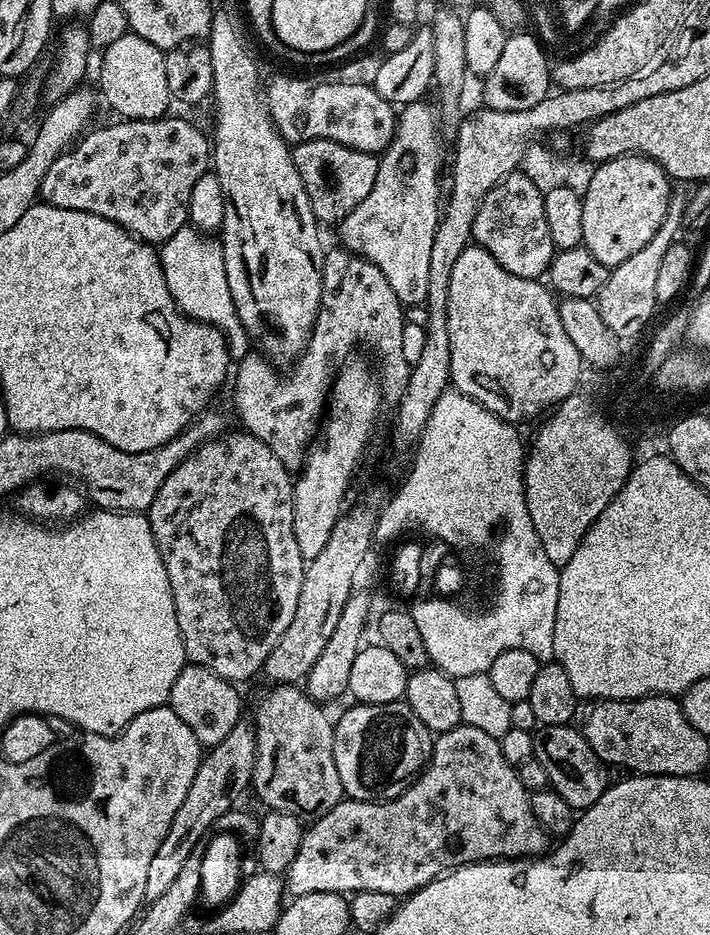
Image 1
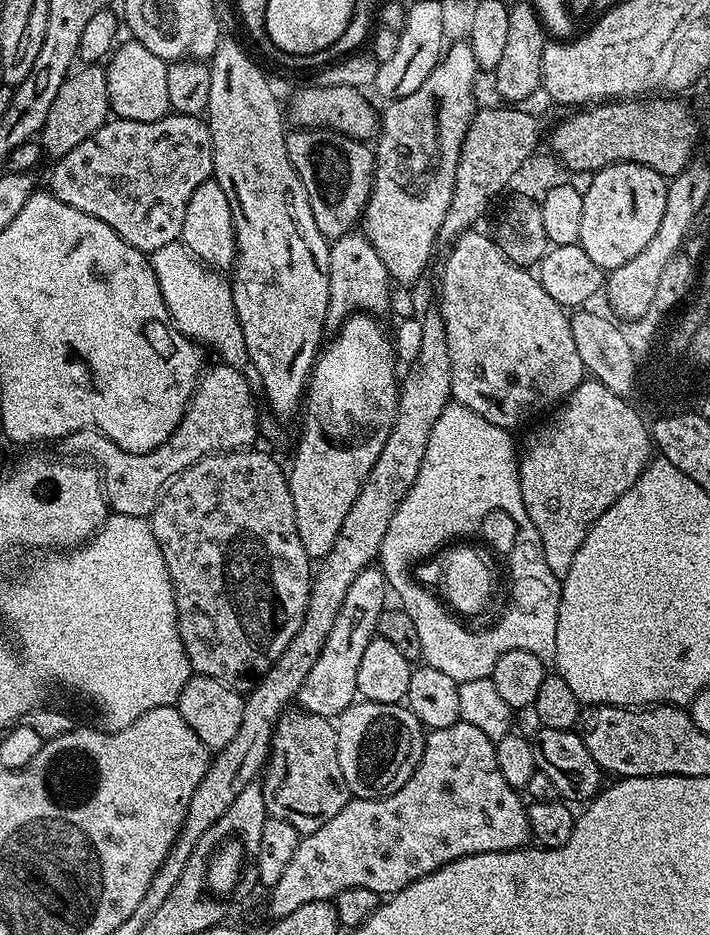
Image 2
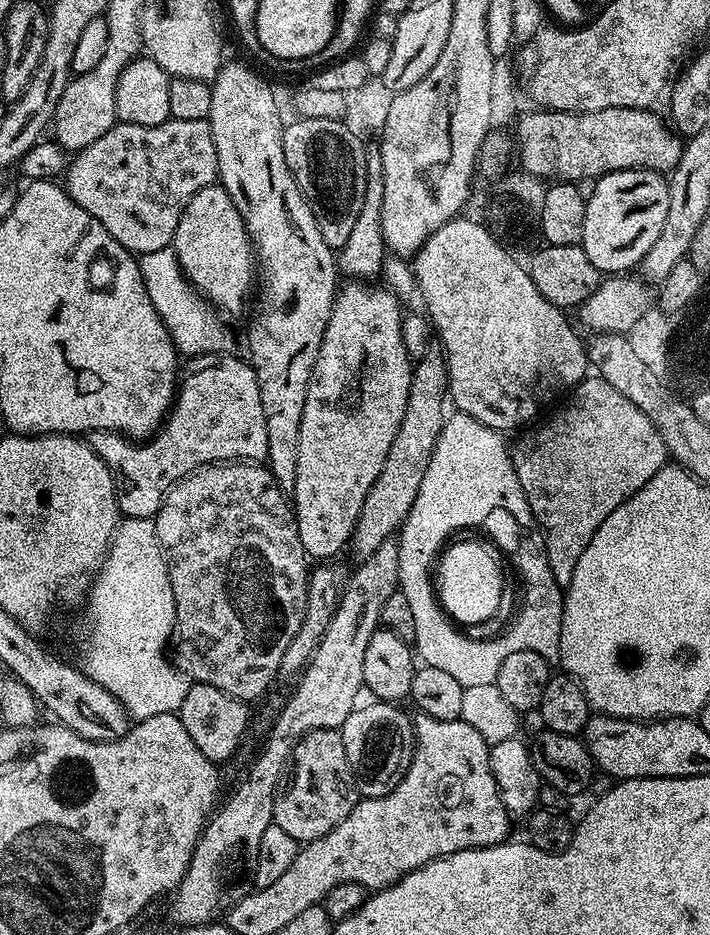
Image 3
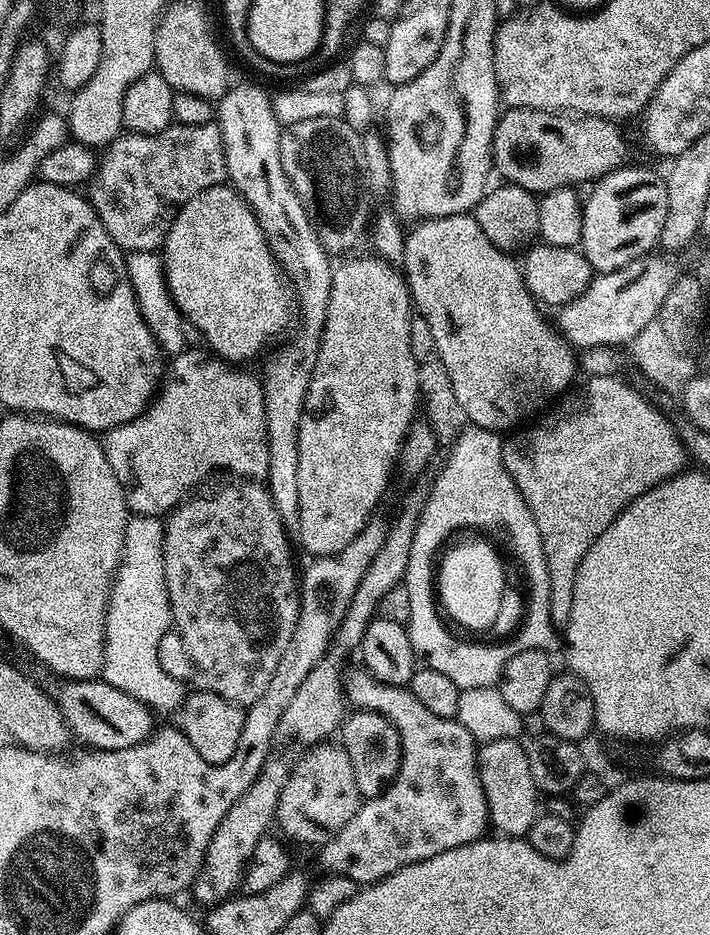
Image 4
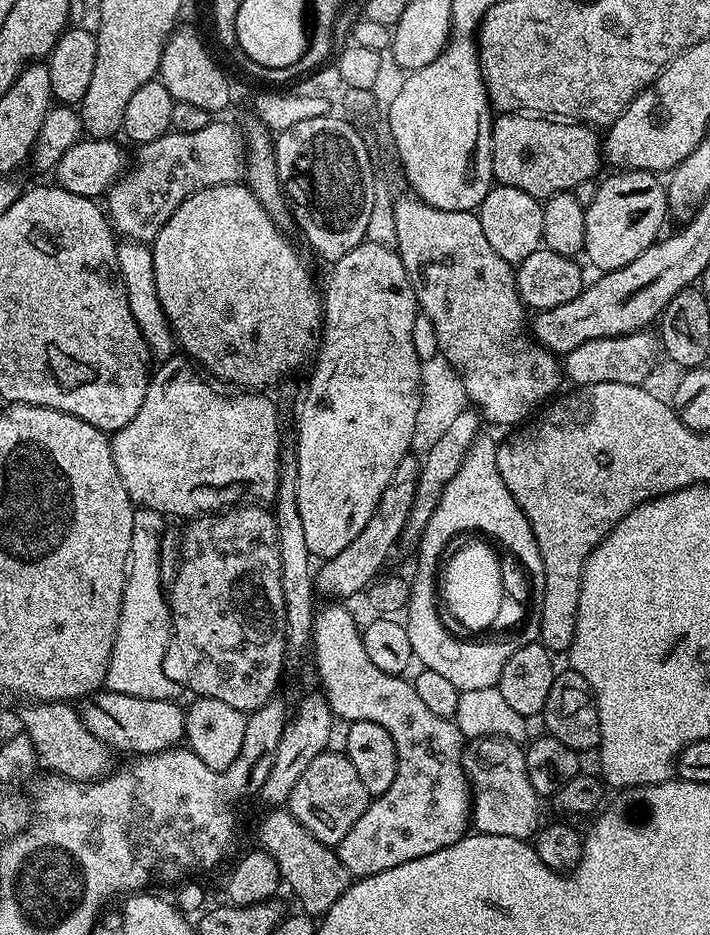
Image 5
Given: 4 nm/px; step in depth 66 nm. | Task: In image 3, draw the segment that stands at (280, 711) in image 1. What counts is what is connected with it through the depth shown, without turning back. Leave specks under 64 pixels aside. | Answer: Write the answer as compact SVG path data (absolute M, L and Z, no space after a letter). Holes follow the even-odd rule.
M335 728L308 732L293 744L287 780L274 796L272 823L282 826L282 830L297 842L317 840L330 834L358 802L350 762L346 762L346 746L342 746L342 738Z

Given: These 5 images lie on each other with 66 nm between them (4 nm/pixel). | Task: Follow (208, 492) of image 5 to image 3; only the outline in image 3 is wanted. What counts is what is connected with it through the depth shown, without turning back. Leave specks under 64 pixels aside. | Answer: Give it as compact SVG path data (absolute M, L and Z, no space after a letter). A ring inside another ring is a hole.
M217 354L215 356L194 356L190 364L196 369L178 384L176 399L163 424L156 429L151 438L137 442L119 432L87 433L86 439L98 458L106 462L116 487L116 501L125 517L155 517L162 506L164 496L183 476L189 476L205 464L221 462L264 462L268 458L266 442L266 414L262 414L262 394L258 394L258 378L247 359L236 354Z

